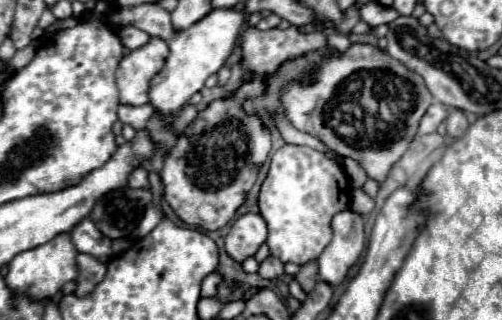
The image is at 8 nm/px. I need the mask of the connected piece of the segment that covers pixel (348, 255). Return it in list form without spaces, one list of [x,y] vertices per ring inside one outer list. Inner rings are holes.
[[[345,209],[333,217],[333,239],[319,255],[319,279],[337,287],[345,277],[351,265],[359,259],[365,247],[363,217],[351,209]]]

